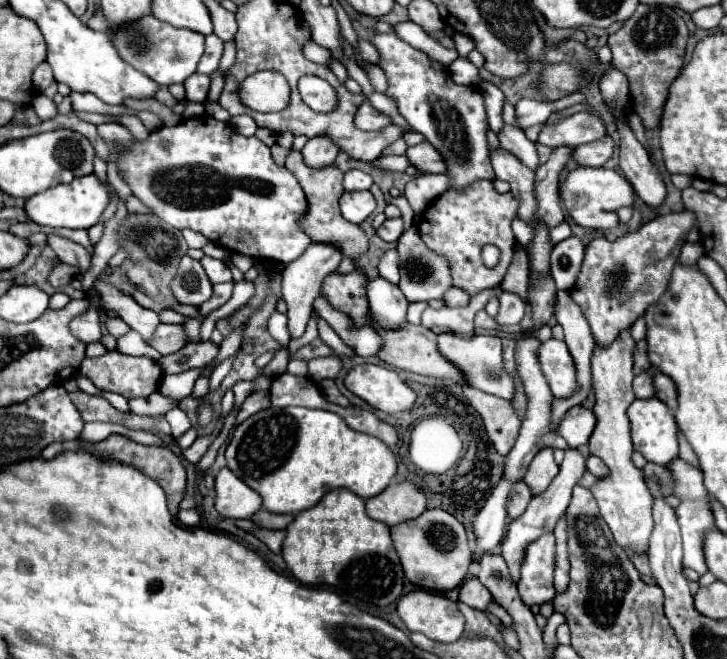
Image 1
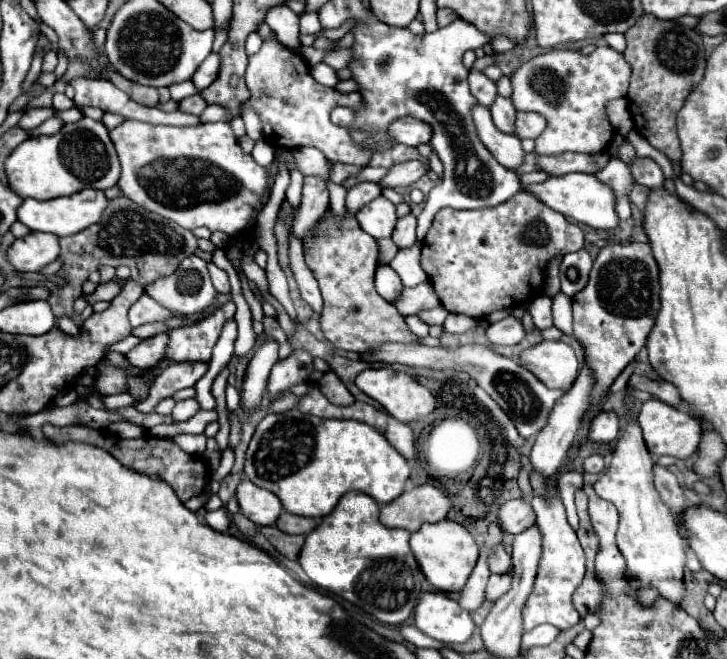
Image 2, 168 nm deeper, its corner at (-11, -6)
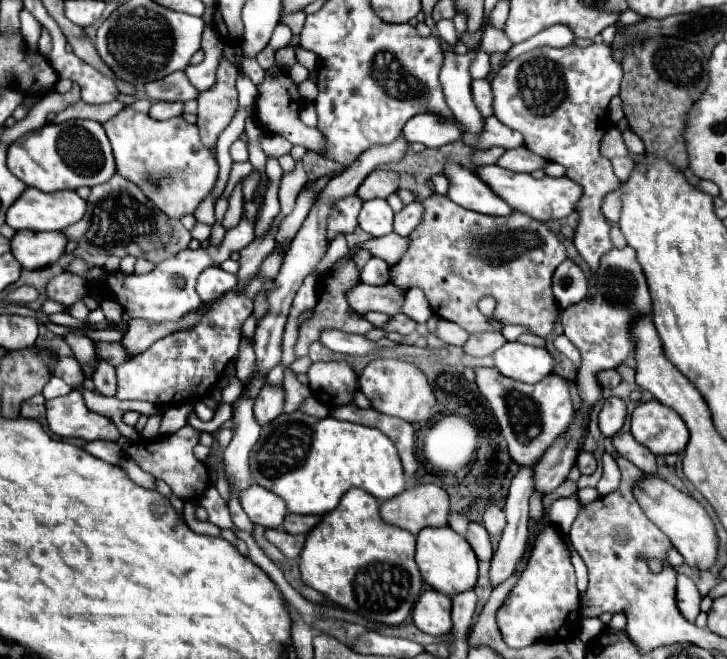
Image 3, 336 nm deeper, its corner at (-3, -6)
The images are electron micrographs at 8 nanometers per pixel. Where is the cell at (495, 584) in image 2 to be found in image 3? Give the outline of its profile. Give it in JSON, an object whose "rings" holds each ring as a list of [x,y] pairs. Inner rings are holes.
{"rings":[[[521,465],[517,475],[511,479],[509,485],[509,495],[505,501],[505,513],[507,513],[507,529],[503,531],[501,543],[491,559],[491,567],[489,567],[489,581],[493,587],[501,585],[505,579],[509,579],[519,563],[519,559],[525,553],[525,539],[527,539],[527,519],[529,519],[529,499],[535,491],[535,465]]]}

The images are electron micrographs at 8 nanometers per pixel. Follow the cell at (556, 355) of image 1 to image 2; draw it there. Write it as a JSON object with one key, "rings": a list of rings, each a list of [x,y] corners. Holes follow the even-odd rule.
{"rings":[[[541,341],[521,353],[521,365],[551,389],[569,389],[579,361],[573,347],[561,341]]]}

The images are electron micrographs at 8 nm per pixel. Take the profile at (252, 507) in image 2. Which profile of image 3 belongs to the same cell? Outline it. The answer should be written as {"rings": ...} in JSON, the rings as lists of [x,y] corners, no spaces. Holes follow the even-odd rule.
{"rings":[[[251,485],[243,493],[239,493],[239,501],[247,517],[261,527],[277,529],[287,515],[287,507],[283,505],[283,501],[279,501],[279,497],[259,485]]]}

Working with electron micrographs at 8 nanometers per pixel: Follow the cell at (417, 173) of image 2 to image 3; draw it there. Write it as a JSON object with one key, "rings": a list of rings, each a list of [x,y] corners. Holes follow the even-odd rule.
{"rings":[[[375,169],[363,183],[361,189],[357,191],[357,195],[363,201],[369,199],[387,199],[391,193],[395,193],[399,189],[399,173],[395,171],[387,171],[387,169]]]}

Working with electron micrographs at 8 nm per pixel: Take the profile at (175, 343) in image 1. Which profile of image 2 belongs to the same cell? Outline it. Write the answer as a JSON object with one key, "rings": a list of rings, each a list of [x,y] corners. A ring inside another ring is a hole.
{"rings":[[[157,333],[153,337],[149,337],[149,339],[143,339],[125,357],[133,367],[147,369],[147,367],[159,365],[163,361],[165,345],[167,345],[167,335],[165,333]]]}

